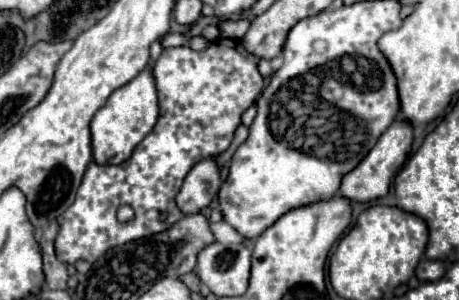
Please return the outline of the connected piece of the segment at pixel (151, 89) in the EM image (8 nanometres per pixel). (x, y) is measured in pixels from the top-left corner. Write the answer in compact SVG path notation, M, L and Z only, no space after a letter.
M154 42L150 50L150 62L148 66L128 84L118 88L102 106L96 116L92 118L90 130L92 130L92 152L94 160L98 164L120 164L126 158L130 158L132 150L142 142L142 138L154 128L158 120L158 96L156 96L156 82L152 68L162 52L162 44Z

